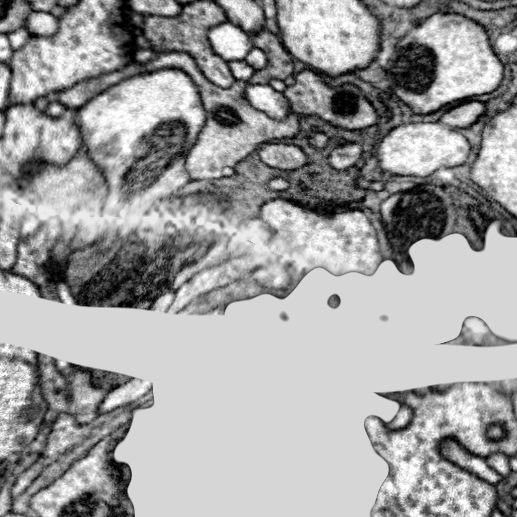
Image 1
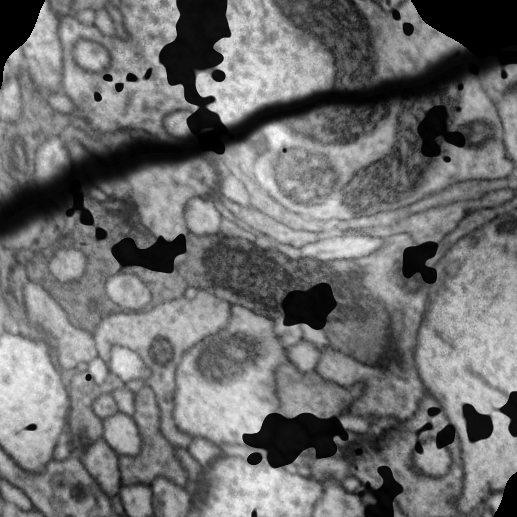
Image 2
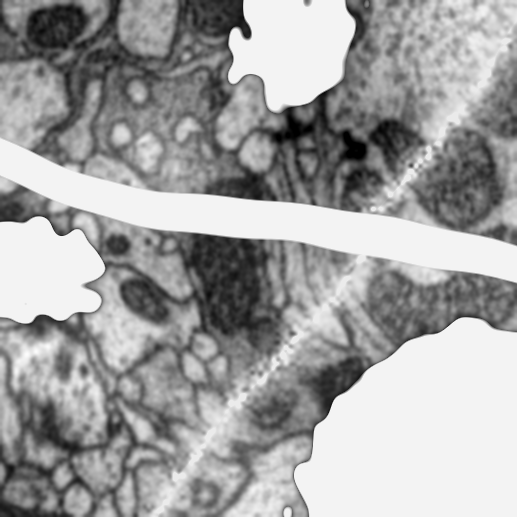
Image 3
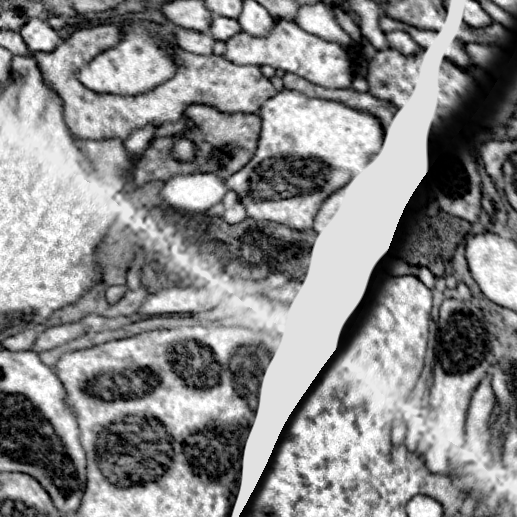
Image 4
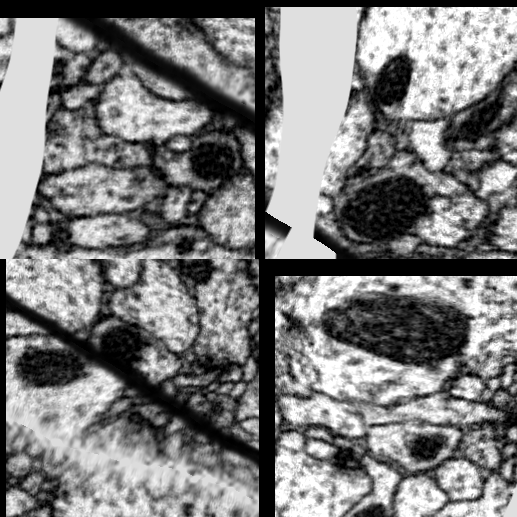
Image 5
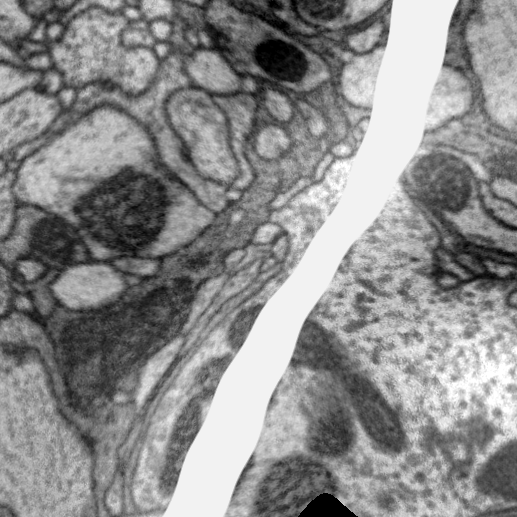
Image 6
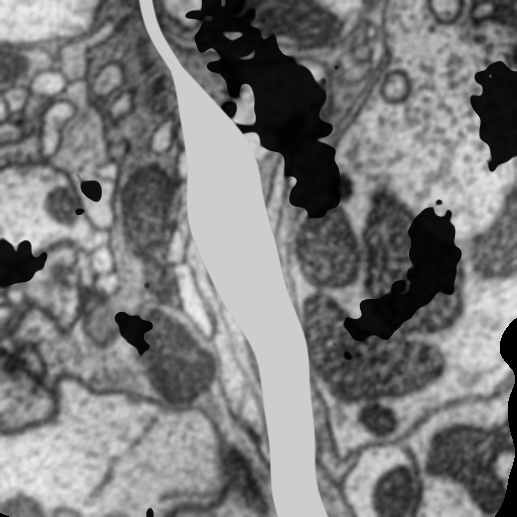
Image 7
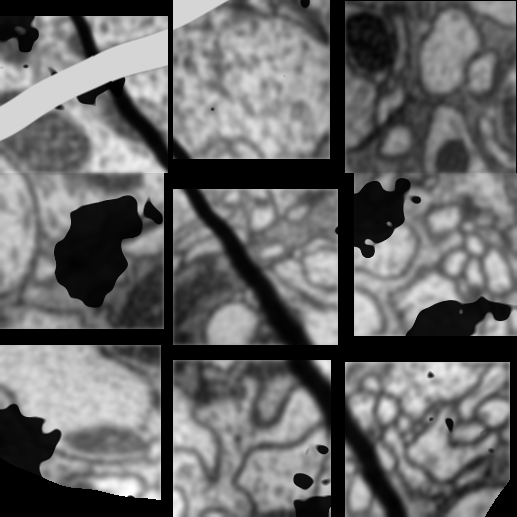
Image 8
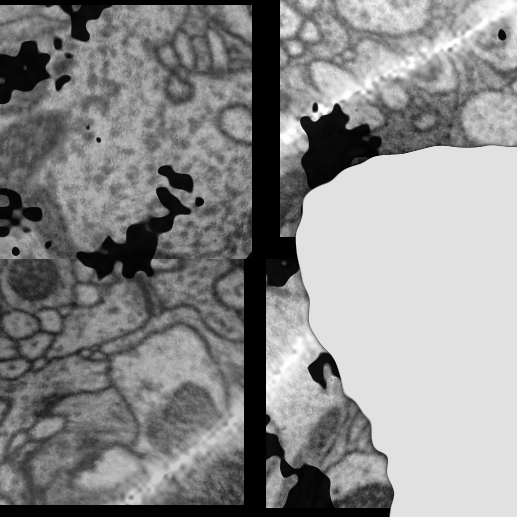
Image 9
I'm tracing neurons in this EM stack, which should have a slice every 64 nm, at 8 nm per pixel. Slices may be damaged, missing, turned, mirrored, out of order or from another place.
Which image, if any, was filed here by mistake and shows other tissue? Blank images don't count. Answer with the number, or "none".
5

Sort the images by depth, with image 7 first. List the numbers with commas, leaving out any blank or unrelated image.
7, 3, 2, 1, 9, 4, 6, 8

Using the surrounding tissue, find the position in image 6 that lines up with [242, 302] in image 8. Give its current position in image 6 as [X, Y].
[127, 281]

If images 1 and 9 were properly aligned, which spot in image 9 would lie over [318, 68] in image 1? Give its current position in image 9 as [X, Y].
[379, 39]

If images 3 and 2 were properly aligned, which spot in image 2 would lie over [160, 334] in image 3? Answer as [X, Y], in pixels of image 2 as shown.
[251, 368]

